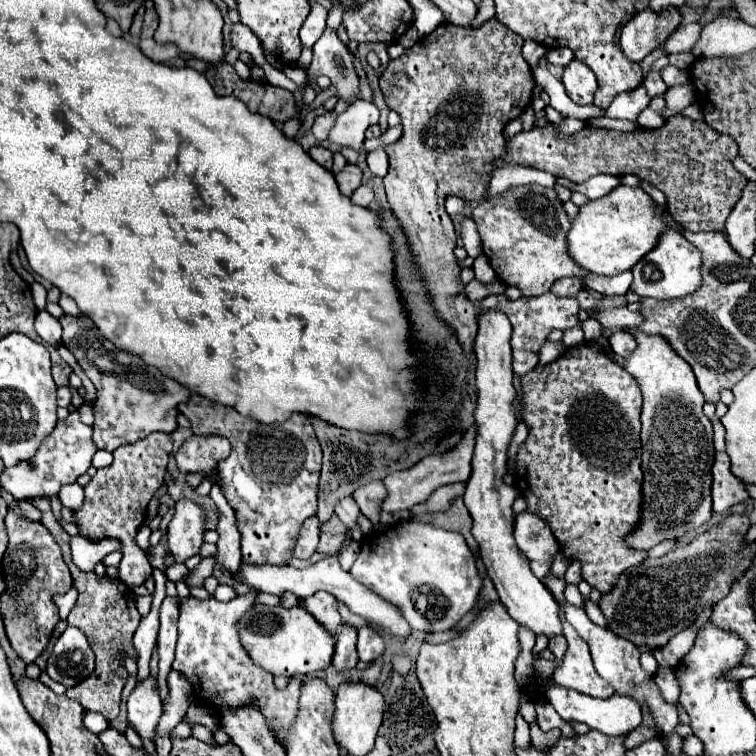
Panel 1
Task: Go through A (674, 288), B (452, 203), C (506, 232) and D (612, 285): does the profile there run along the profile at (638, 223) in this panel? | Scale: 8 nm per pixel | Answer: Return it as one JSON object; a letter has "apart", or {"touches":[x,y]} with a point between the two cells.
{"A":{"touches":[650,249]},"B":"apart","C":{"touches":[569,251]},"D":{"touches":[606,274]}}

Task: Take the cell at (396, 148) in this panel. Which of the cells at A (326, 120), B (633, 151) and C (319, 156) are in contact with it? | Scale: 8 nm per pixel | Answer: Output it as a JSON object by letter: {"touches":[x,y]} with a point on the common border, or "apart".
{"A":"apart","B":{"touches":[505,153]},"C":"apart"}

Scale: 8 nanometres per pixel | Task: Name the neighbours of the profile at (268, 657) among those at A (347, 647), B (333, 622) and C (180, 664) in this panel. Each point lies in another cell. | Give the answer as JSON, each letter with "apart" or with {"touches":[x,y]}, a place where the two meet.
{"A":{"touches":[333,649]},"B":{"touches":[318,623]},"C":{"touches":[243,646]}}

